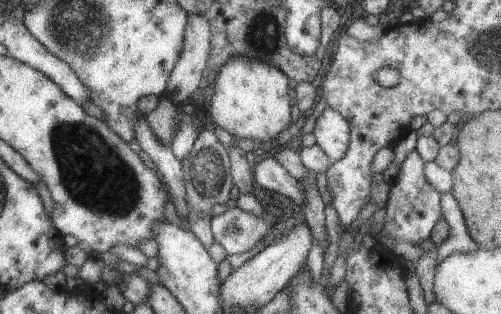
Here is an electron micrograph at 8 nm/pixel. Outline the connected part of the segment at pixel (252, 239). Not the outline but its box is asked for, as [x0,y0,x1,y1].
[210,207,277,254]

